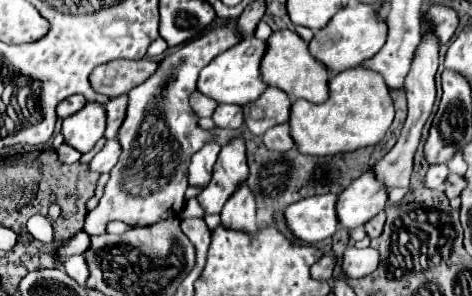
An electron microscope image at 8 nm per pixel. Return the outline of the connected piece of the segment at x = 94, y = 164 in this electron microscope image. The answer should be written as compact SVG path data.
M107 140L107 144L103 146L103 150L99 154L95 154L95 158L91 160L91 170L93 172L99 172L99 174L105 174L105 172L111 172L111 168L117 164L121 156L121 144L119 140Z

